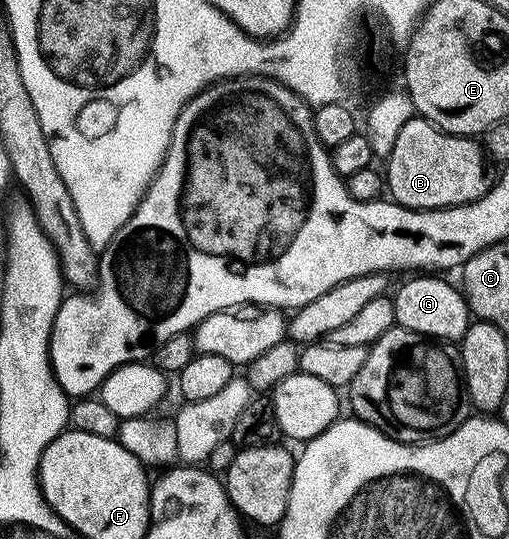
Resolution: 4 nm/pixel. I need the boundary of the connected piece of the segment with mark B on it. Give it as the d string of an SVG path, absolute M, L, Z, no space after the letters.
M420 115L407 119L395 139L395 147L391 147L391 155L383 165L388 196L408 209L449 209L452 205L466 205L479 199L489 190L491 178L485 170L486 154L482 146L475 142L473 137L456 137L453 133L445 133L438 125L432 125Z

